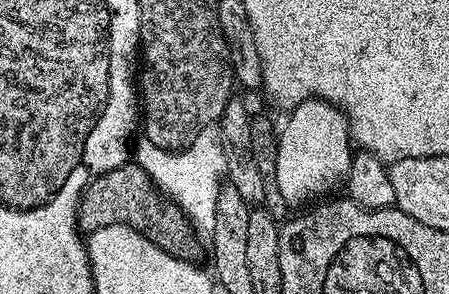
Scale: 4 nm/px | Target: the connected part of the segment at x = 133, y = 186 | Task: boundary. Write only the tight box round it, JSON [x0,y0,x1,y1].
[78,161,174,252]

